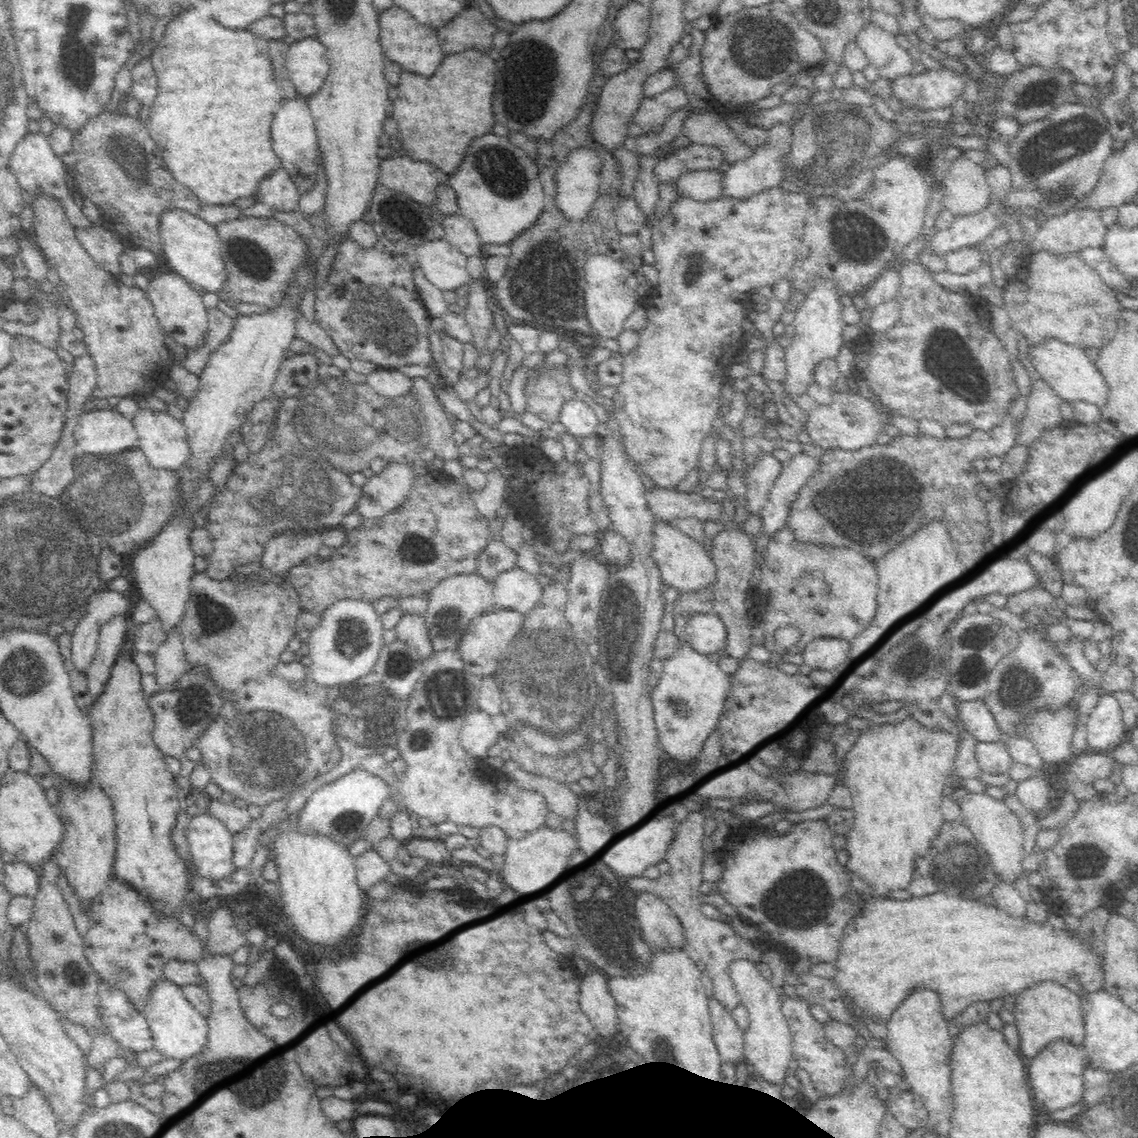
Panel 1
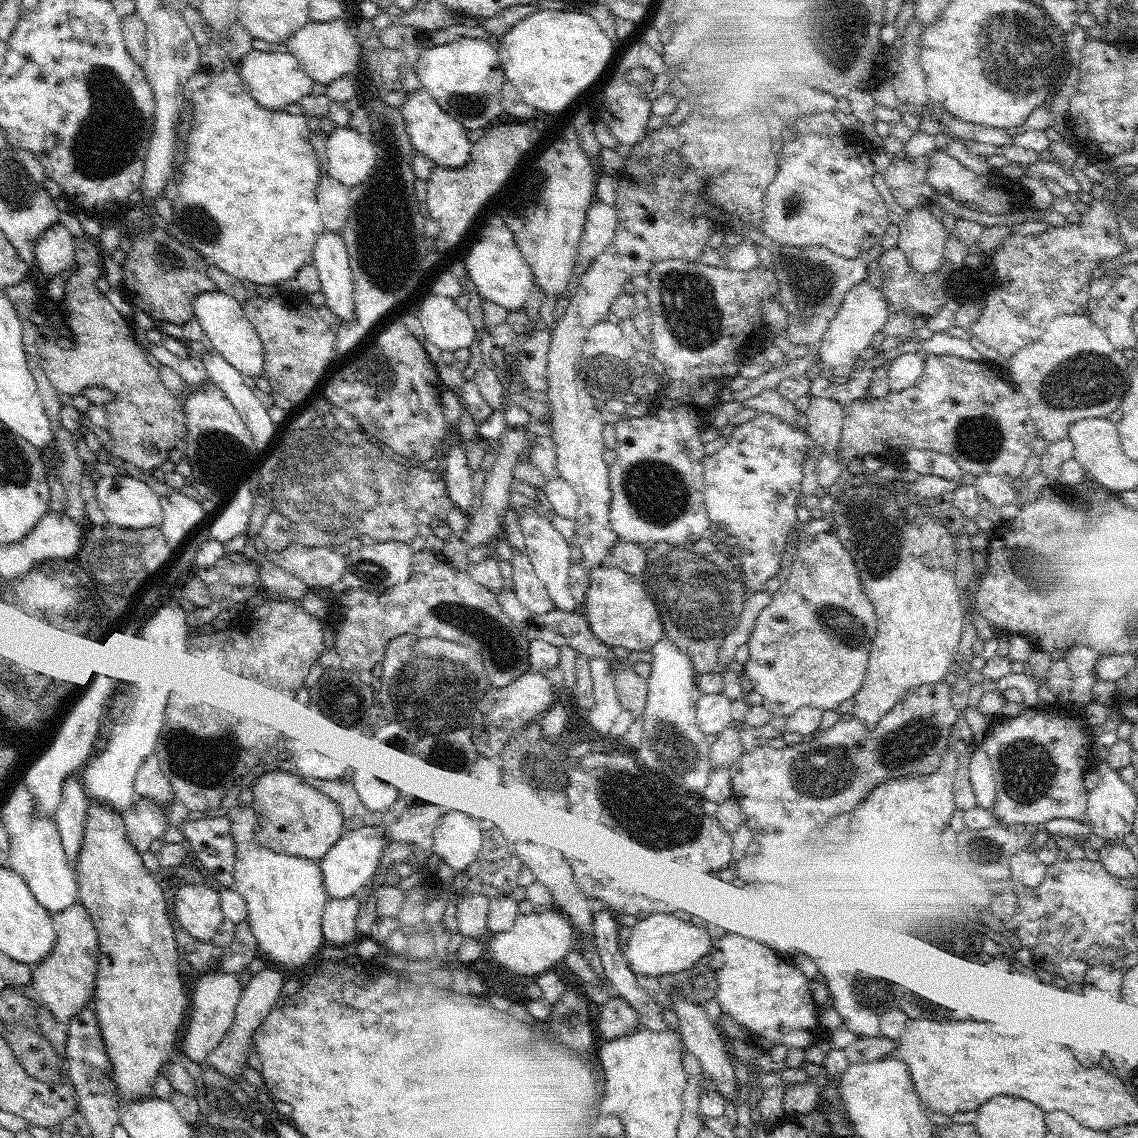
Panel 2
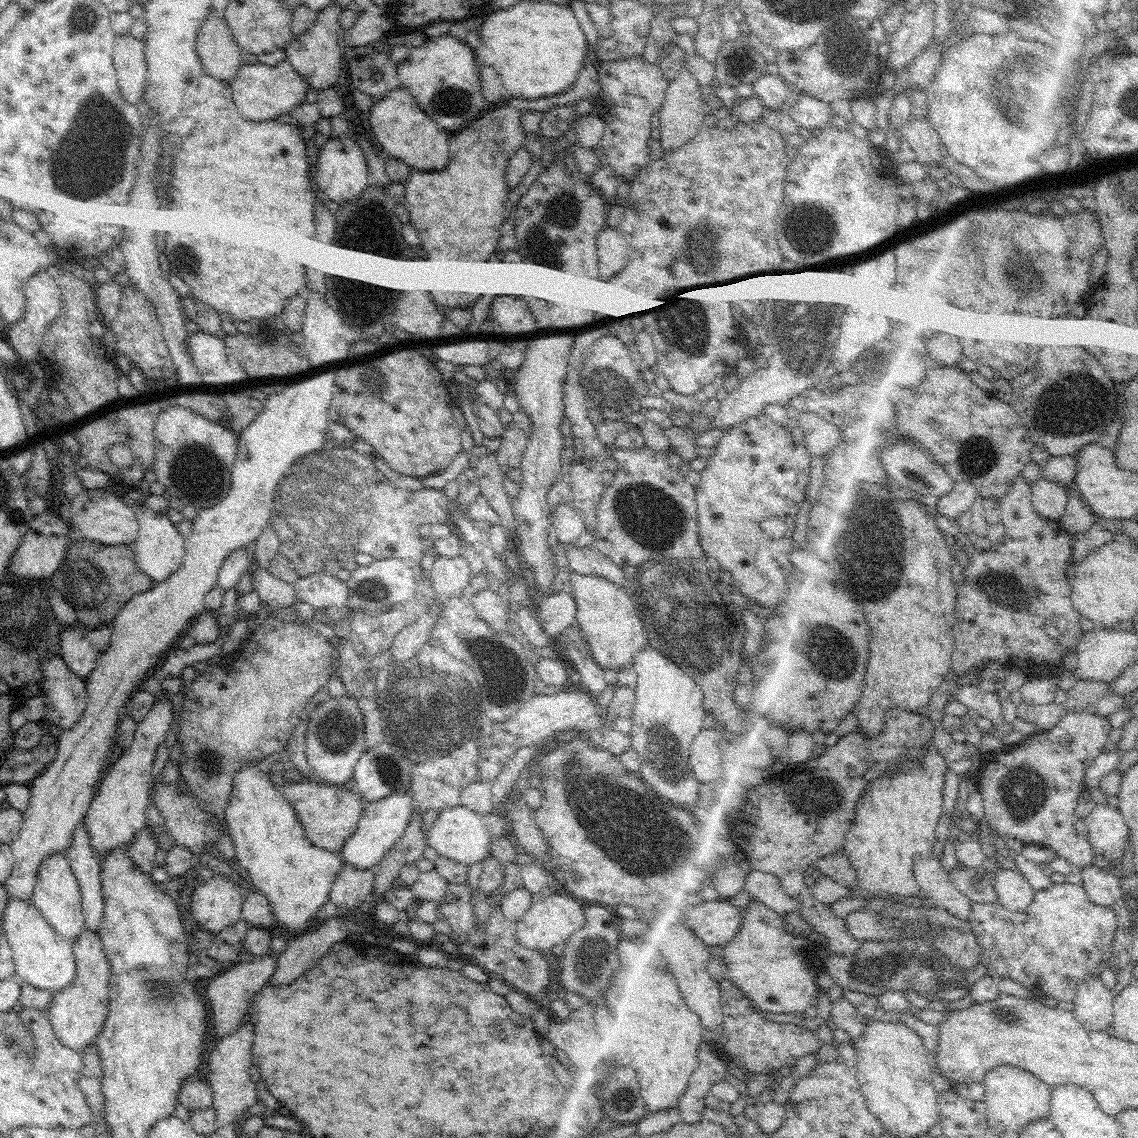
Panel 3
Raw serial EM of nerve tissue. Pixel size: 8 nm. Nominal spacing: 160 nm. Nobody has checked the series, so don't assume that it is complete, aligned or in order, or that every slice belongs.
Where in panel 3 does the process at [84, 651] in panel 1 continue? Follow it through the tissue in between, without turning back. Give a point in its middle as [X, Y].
[77, 651]

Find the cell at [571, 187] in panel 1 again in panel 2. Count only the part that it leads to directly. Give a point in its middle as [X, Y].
[601, 222]

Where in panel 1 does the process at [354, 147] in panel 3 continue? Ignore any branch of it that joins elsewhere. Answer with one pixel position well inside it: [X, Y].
[308, 64]

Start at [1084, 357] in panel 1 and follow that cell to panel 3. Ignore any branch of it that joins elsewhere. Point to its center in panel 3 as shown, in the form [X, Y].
[1111, 492]

